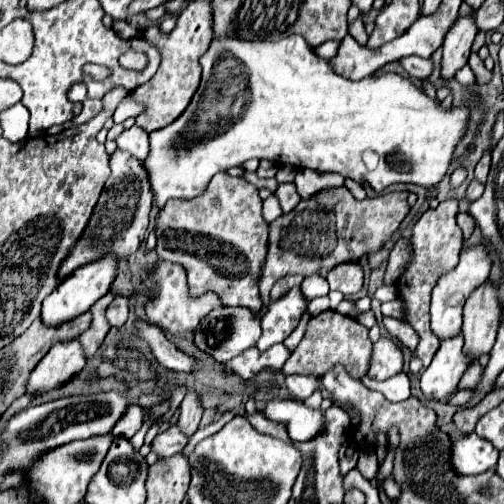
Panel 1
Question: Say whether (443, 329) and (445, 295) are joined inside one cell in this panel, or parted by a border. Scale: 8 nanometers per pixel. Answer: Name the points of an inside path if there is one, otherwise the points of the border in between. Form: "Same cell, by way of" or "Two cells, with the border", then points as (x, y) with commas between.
Same cell, by way of (438, 310)

